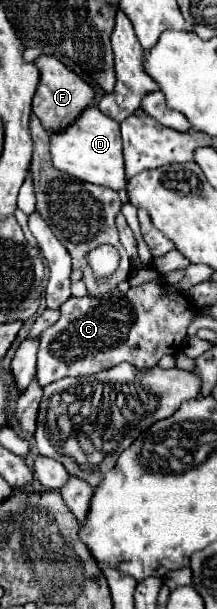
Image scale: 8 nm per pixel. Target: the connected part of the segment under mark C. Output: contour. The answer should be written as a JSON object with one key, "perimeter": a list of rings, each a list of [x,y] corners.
{"perimeter":[[[161,281],[129,287],[127,293],[107,291],[105,299],[93,295],[71,297],[61,307],[59,323],[43,331],[37,357],[39,385],[45,387],[69,375],[93,375],[123,361],[135,363],[139,369],[155,367],[163,355],[181,351],[187,327],[197,315],[199,311],[191,309],[185,293],[169,291]]]}

